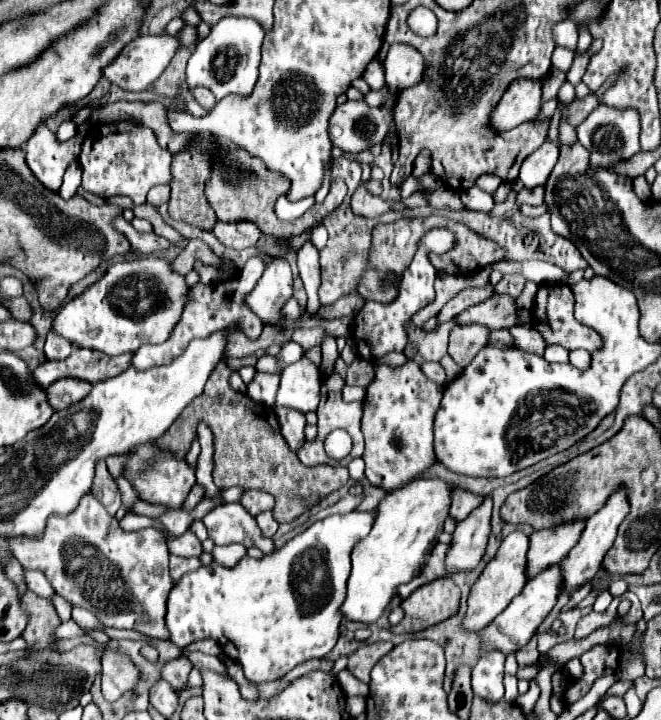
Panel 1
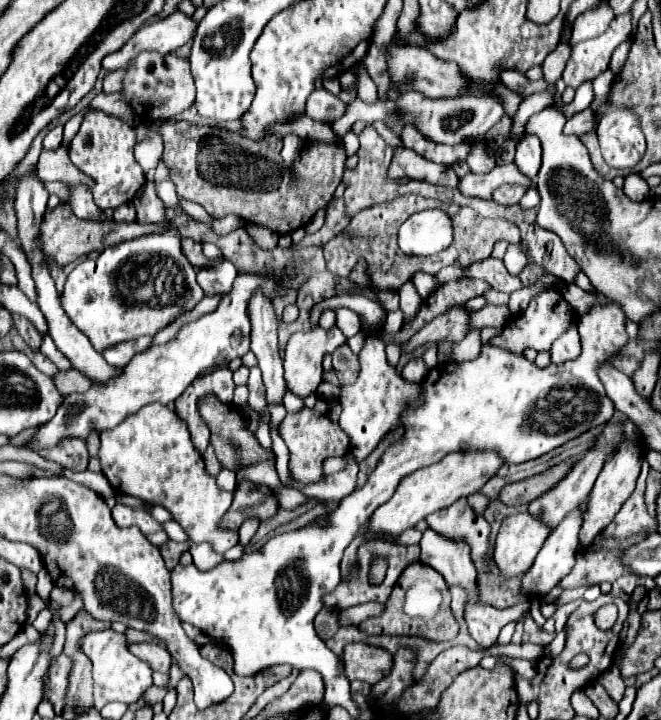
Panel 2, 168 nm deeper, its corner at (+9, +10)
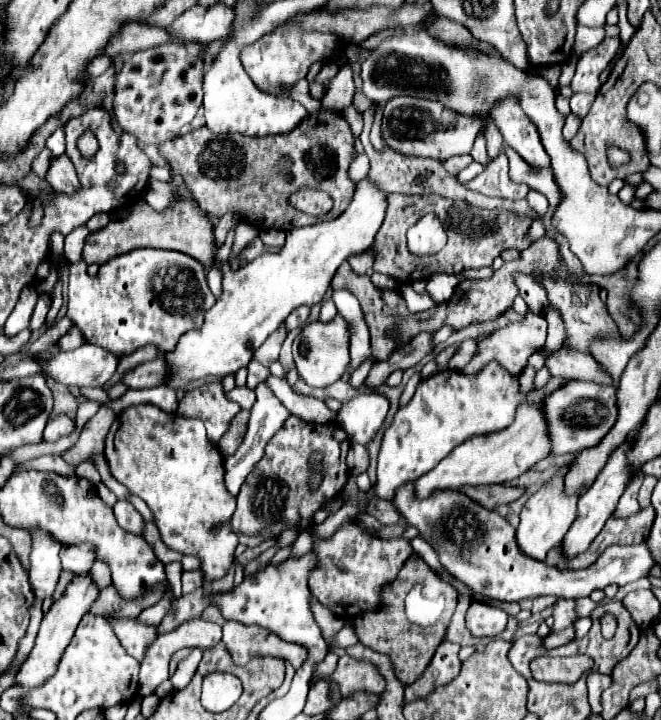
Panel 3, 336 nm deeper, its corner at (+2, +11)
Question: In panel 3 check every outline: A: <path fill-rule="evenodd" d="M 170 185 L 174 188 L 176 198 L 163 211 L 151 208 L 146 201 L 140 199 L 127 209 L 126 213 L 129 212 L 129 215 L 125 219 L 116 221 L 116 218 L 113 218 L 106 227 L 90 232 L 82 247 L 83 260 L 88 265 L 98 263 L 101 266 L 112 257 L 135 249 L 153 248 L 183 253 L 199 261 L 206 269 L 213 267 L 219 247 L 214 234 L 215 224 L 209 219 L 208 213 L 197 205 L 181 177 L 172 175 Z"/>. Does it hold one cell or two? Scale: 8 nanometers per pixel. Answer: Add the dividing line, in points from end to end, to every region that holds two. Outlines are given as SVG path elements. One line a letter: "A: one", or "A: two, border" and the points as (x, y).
A: one

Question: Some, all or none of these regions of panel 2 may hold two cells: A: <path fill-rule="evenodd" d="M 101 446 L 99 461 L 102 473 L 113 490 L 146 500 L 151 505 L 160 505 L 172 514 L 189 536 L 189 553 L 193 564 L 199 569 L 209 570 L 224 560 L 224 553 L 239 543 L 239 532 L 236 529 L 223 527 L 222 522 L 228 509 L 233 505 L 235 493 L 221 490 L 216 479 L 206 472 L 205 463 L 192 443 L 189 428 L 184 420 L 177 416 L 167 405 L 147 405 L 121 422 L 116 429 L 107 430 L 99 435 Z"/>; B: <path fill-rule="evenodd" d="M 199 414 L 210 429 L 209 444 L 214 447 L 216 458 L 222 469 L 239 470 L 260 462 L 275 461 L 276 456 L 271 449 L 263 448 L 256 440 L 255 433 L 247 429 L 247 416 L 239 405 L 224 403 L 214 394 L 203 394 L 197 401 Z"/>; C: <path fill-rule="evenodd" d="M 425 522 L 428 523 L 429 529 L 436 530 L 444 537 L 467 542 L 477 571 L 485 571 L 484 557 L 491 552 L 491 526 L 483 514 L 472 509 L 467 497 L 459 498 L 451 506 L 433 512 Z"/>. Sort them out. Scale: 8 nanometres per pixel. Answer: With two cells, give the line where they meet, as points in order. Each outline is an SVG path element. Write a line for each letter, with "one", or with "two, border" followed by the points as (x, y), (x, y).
A: two, border (189, 542), (207, 541), (218, 552), (223, 554)
B: one
C: one

